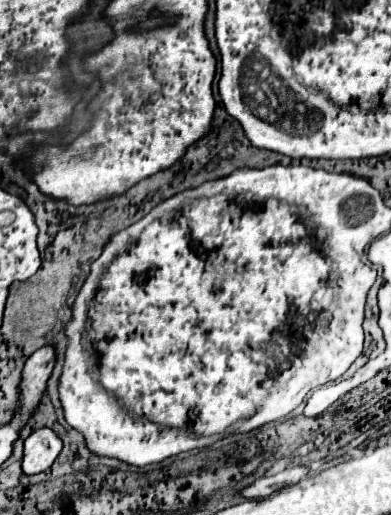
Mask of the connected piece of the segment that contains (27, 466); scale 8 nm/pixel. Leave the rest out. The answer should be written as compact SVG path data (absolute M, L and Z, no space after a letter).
M38 428L24 440L24 474L40 474L52 466L62 450L62 440L52 428Z

